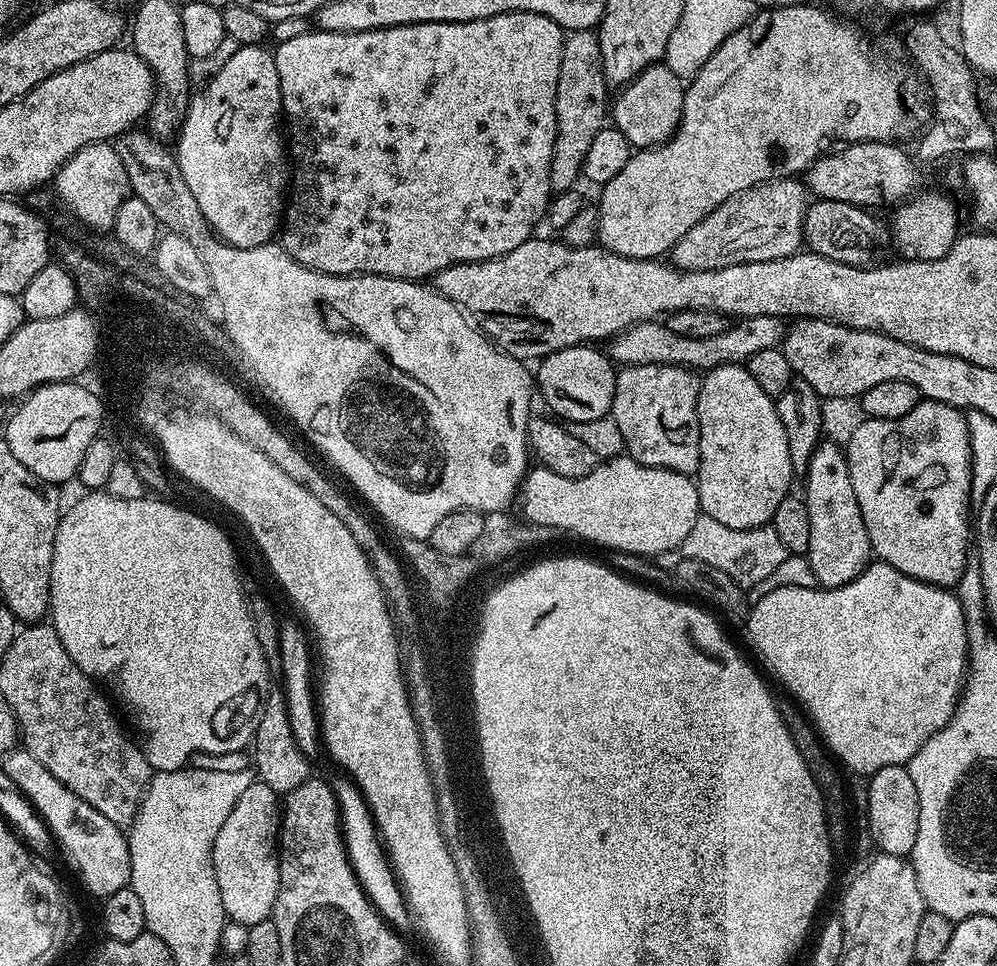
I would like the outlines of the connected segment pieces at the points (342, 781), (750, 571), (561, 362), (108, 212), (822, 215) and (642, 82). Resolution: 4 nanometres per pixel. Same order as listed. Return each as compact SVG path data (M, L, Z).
M346 776L333 779L332 792L339 803L341 832L344 836L344 844L347 846L348 860L355 870L355 876L359 884L363 886L364 893L371 901L372 907L376 909L385 923L393 929L399 930L408 922L406 907L402 900L402 894L397 876L391 865L391 861L386 860L383 854L383 843L379 832L376 831L375 820L372 816L371 808L365 802L365 798L360 792L360 788Z
M701 513L701 516L695 520L693 529L682 542L682 546L674 551L664 551L656 556L654 564L672 572L682 561L704 562L708 566L713 566L714 569L722 570L724 574L730 575L731 580L740 588L754 590L763 579L774 574L778 565L784 562L789 554L772 525L764 525L750 530L734 530L733 527L725 526L722 522L717 522L709 515Z
M576 344L566 350L558 350L554 354L543 357L534 372L534 384L538 396L548 403L547 411L553 417L568 424L578 422L594 422L594 418L609 415L614 402L617 369L613 361L596 346Z
M108 142L87 144L74 153L56 173L55 184L59 199L72 204L71 215L81 224L91 220L88 227L99 230L111 229L118 206L130 194L126 166L122 166L122 158L118 158L115 147Z
M817 199L806 217L807 247L820 256L855 268L879 265L887 257L884 255L888 252L888 228L872 216L875 215L859 204Z
M661 62L652 64L646 70L642 70L627 84L619 89L620 97L615 97L610 108L610 120L616 129L632 144L633 149L652 148L655 144L662 144L676 133L676 127L680 125L680 119L684 117L684 90L685 81L674 70L670 70L667 64Z

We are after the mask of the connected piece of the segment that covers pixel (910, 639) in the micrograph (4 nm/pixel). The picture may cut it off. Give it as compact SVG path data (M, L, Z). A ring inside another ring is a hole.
M883 562L869 563L864 573L854 582L837 588L779 588L770 590L770 594L759 597L748 609L748 640L752 648L764 659L764 664L788 687L787 695L810 717L819 739L826 745L827 751L841 765L845 764L852 772L873 774L884 766L907 765L920 747L938 730L942 730L956 713L966 684L966 673L969 671L968 639L964 611L955 591L940 588L937 584L927 584L915 580L912 576L894 570L894 566Z

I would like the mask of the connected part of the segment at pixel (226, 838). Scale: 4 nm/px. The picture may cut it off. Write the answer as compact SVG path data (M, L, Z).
M264 785L264 792L250 792L248 796L240 796L240 804L248 808L248 812L237 810L233 812L234 819L226 818L222 822L222 830L218 830L218 838L214 838L212 861L214 874L218 878L218 890L222 894L222 906L228 920L239 924L253 925L269 919L273 915L280 889L280 862L278 859L278 837L282 819L282 804L278 793L270 786Z

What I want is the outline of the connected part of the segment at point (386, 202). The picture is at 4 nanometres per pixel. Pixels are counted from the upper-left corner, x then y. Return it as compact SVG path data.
M503 12L490 18L471 20L470 22L430 22L429 24L407 24L397 28L375 28L369 32L321 32L311 30L301 36L292 36L274 48L276 65L278 66L278 82L280 83L280 107L286 120L286 136L290 141L290 199L287 201L282 217L282 231L279 243L303 268L313 268L315 272L325 272L331 276L354 276L367 274L370 276L393 276L399 280L424 282L435 277L436 273L448 268L451 264L473 264L476 260L492 260L495 256L510 254L510 250L518 250L522 242L533 239L535 230L544 220L544 212L552 199L552 147L556 141L556 91L558 90L558 70L562 66L562 50L566 32L550 18L533 12Z

